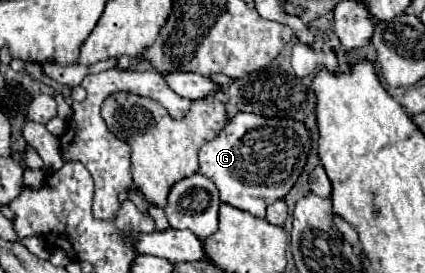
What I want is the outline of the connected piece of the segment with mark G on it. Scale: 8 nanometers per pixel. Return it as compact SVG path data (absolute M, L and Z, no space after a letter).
M240 112L228 120L218 138L200 150L200 174L206 174L218 188L220 200L252 216L264 218L266 208L284 198L296 184L312 148L310 132L302 122L286 118L262 118Z

